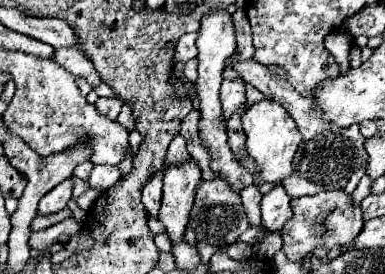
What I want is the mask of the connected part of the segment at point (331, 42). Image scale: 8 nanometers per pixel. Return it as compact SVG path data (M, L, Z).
M343 31L333 32L325 38L325 48L335 57L342 74L351 69L349 65L351 44L348 33Z

